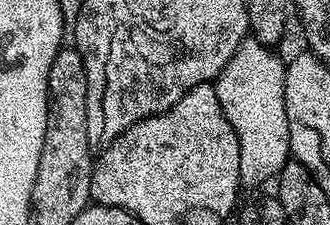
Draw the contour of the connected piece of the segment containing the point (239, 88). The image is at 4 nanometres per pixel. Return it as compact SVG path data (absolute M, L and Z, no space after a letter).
M246 36L239 44L239 48L235 52L235 56L231 56L231 60L223 68L223 72L215 79L217 95L219 96L219 104L223 108L223 116L227 116L227 120L231 124L231 128L235 128L235 136L239 140L239 180L242 187L261 186L264 182L272 183L277 175L281 173L285 163L290 161L289 153L289 129L287 128L287 104L285 103L285 62L283 58L277 55L276 49L264 46L258 38Z

